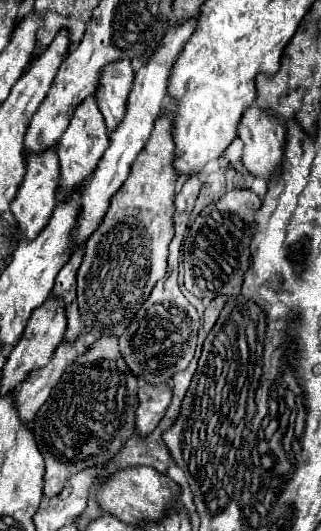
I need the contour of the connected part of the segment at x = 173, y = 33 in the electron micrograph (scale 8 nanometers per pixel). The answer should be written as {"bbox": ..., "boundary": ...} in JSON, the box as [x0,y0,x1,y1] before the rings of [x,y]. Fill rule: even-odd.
{"bbox":[76,17,198,245],"boundary":[[[188,17],[182,23],[170,27],[162,39],[162,43],[154,49],[154,53],[142,63],[140,71],[136,71],[134,77],[134,87],[130,93],[130,99],[126,103],[126,117],[120,123],[118,131],[114,131],[110,135],[110,147],[104,151],[104,157],[100,159],[94,175],[90,177],[90,181],[86,183],[86,187],[82,189],[82,213],[80,213],[80,223],[76,227],[76,245],[82,243],[82,239],[88,239],[88,235],[92,235],[92,231],[100,225],[104,213],[108,211],[110,199],[112,195],[122,187],[122,183],[126,181],[126,177],[130,175],[130,167],[132,161],[136,159],[136,155],[142,151],[142,147],[146,145],[154,121],[162,111],[162,103],[166,101],[166,89],[168,89],[168,79],[170,79],[170,71],[174,61],[178,59],[178,55],[182,53],[186,41],[192,37],[192,33],[196,31],[198,25],[198,17]]]}

